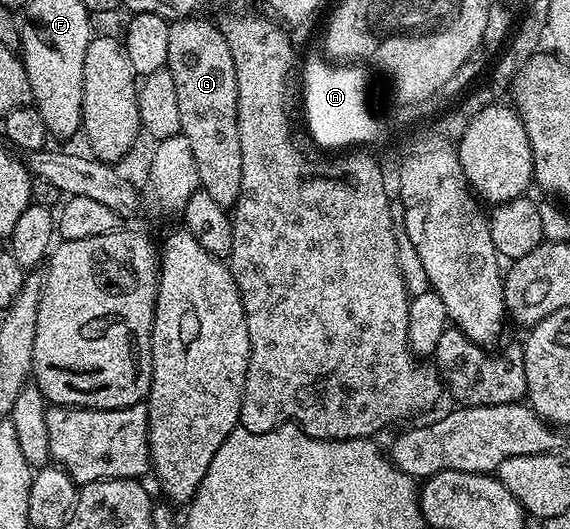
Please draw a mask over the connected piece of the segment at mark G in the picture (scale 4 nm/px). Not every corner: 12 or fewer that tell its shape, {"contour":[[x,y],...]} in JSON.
{"contour":[[175,20],[168,58],[201,191],[240,194],[236,66],[221,27]]}

